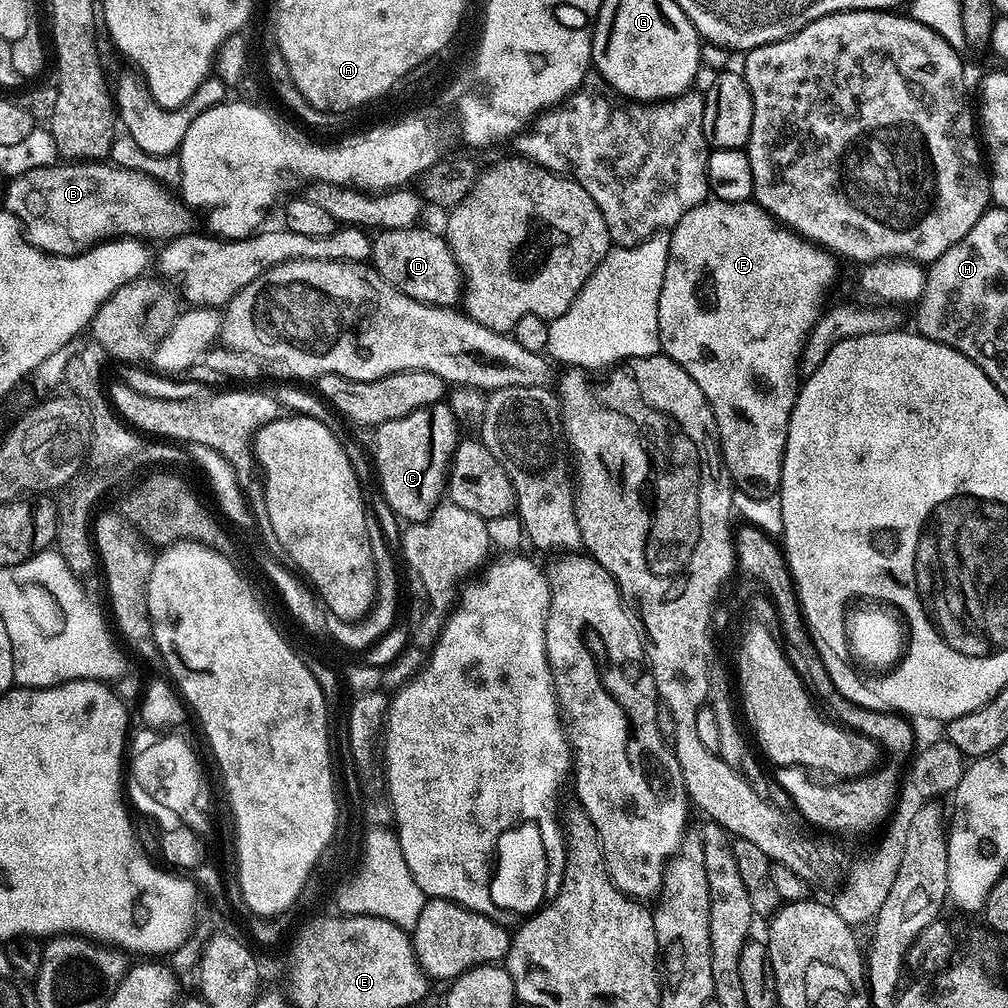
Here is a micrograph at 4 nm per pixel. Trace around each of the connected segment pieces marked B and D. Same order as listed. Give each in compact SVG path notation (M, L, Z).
M57 162L30 170L30 174L13 176L7 181L2 207L18 218L24 235L35 248L51 256L77 256L95 244L113 238L141 238L171 241L189 231L190 209L183 199L170 196L167 189L145 175L120 168L111 162Z
M424 227L406 230L379 231L372 241L371 267L390 286L402 294L436 308L451 308L461 299L462 277L460 267L441 233L424 230Z

